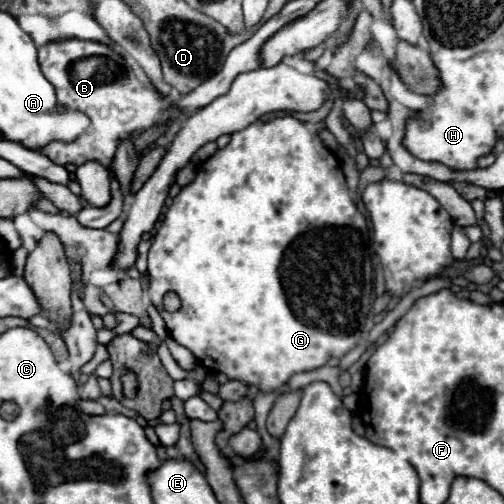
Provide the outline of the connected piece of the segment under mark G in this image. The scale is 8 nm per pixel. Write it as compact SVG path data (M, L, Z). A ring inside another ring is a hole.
M292 116L274 118L270 122L254 122L240 132L232 134L232 140L226 148L218 150L212 158L208 158L196 178L182 188L182 192L174 198L172 206L164 214L164 220L154 236L152 248L148 252L148 294L152 304L162 314L170 336L196 354L198 362L208 370L224 372L230 380L240 380L248 386L258 386L264 392L272 392L288 382L288 378L296 372L316 370L328 362L328 358L342 358L350 352L362 336L362 328L370 310L370 292L372 292L372 264L368 254L368 226L366 218L354 206L348 196L348 186L336 156L322 144L314 130L308 130L306 124ZM166 292L176 292L182 300L182 308L178 312L166 312L162 308L162 296Z

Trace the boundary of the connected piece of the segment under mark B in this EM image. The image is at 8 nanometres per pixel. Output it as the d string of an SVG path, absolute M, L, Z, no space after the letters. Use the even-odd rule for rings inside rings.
M60 40L38 48L38 60L44 76L52 82L58 94L58 102L72 110L80 110L90 118L90 128L74 142L50 142L42 152L56 164L86 164L90 160L110 168L120 142L142 134L156 124L172 124L182 110L174 104L166 104L164 96L156 88L148 88L136 78L128 58L114 52L110 46L88 40Z

